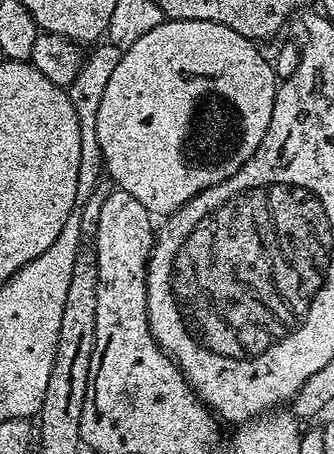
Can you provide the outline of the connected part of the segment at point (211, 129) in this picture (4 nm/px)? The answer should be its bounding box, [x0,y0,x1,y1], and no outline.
[96,18,276,218]

